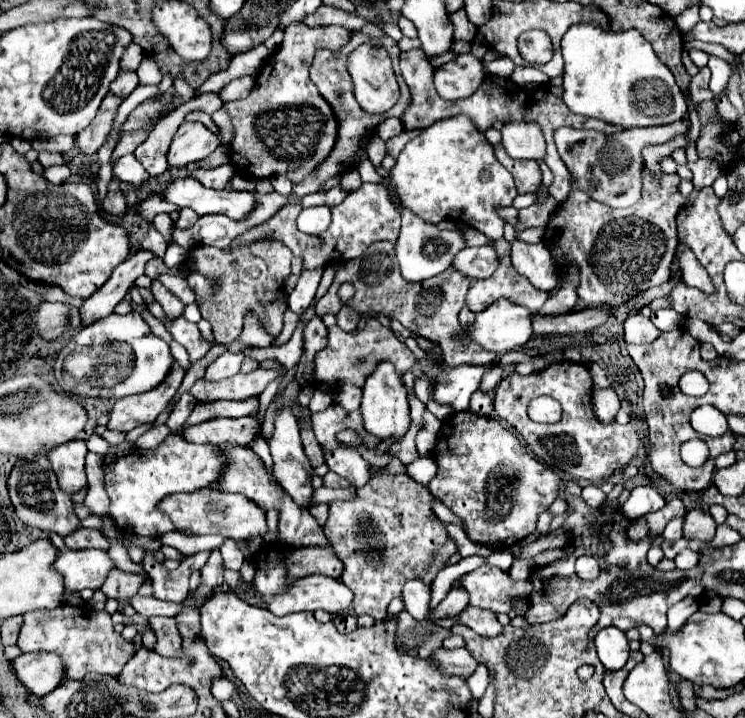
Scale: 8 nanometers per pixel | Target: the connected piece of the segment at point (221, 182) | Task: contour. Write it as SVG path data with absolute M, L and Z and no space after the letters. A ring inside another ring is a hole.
M229 163L221 165L221 167L197 167L195 171L191 171L191 175L201 181L205 187L213 187L213 189L225 189L227 181L233 177L233 167Z

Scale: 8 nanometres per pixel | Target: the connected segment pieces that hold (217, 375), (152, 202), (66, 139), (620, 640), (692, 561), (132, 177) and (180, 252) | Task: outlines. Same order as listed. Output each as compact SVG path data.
M223 353L219 359L215 359L207 367L205 379L207 381L219 381L219 379L225 379L225 377L233 377L239 371L241 361L243 361L241 353L237 353L237 355L235 353Z
M155 195L155 197L149 197L149 199L141 201L139 205L135 205L135 211L137 211L139 217L143 217L147 223L151 223L155 215L169 213L169 211L179 211L179 209L175 205L171 205L171 209L169 209L169 203L165 203L161 197Z
M57 135L51 139L35 139L33 143L35 151L53 151L53 153L67 153L73 149L75 141L71 135Z
M617 627L601 629L595 637L595 647L601 663L605 665L605 669L611 669L611 671L621 669L621 665L625 665L629 657L629 641L625 633L619 631Z
M683 549L677 557L675 557L675 565L679 569L691 569L695 567L699 561L699 553L697 551L691 551L691 549Z
M131 155L131 157L119 157L113 163L113 173L115 173L115 177L119 177L121 181L131 183L131 185L143 183L149 177L147 171L141 167L141 163L135 159L135 155Z
M169 245L167 253L165 253L165 265L171 267L179 267L185 261L185 249L181 249L179 245Z

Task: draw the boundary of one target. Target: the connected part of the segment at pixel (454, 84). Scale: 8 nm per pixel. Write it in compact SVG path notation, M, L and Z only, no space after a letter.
M459 55L435 71L435 87L441 97L454 101L471 96L485 79L482 64L473 55Z

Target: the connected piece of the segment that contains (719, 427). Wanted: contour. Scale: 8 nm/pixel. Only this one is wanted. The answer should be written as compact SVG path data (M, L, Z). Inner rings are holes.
M711 405L697 407L691 413L691 425L697 433L709 435L709 437L717 437L717 435L723 435L723 433L729 431L725 415L719 409L711 407Z

